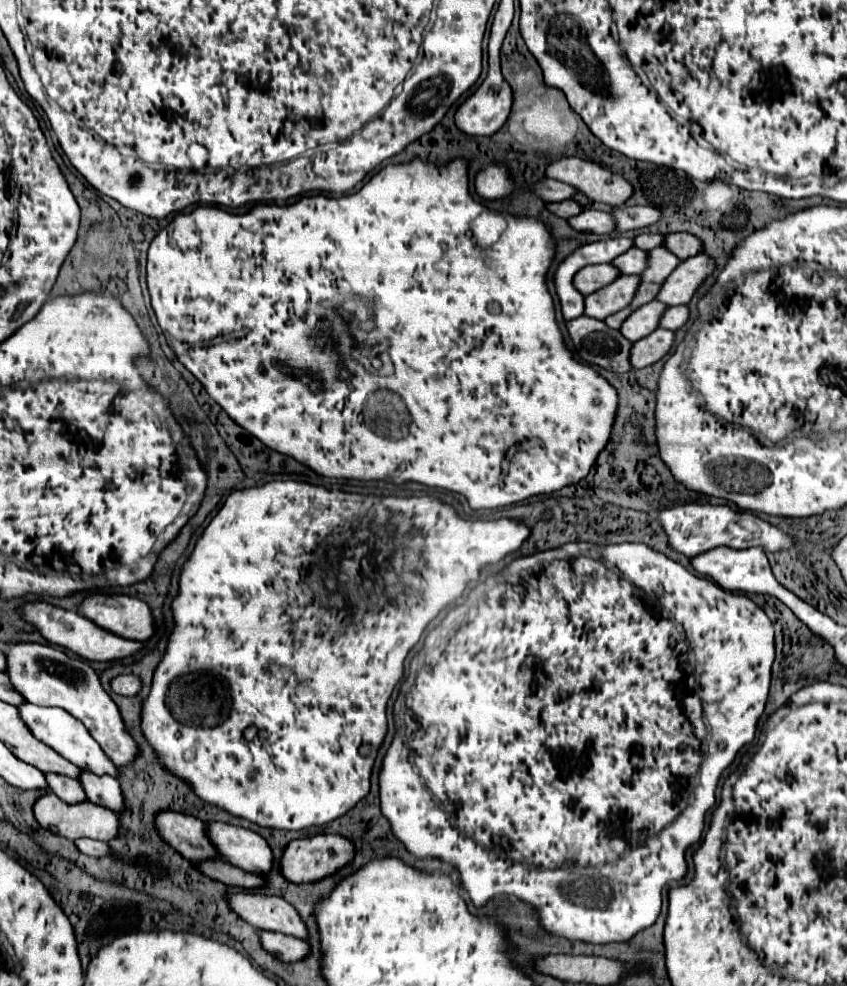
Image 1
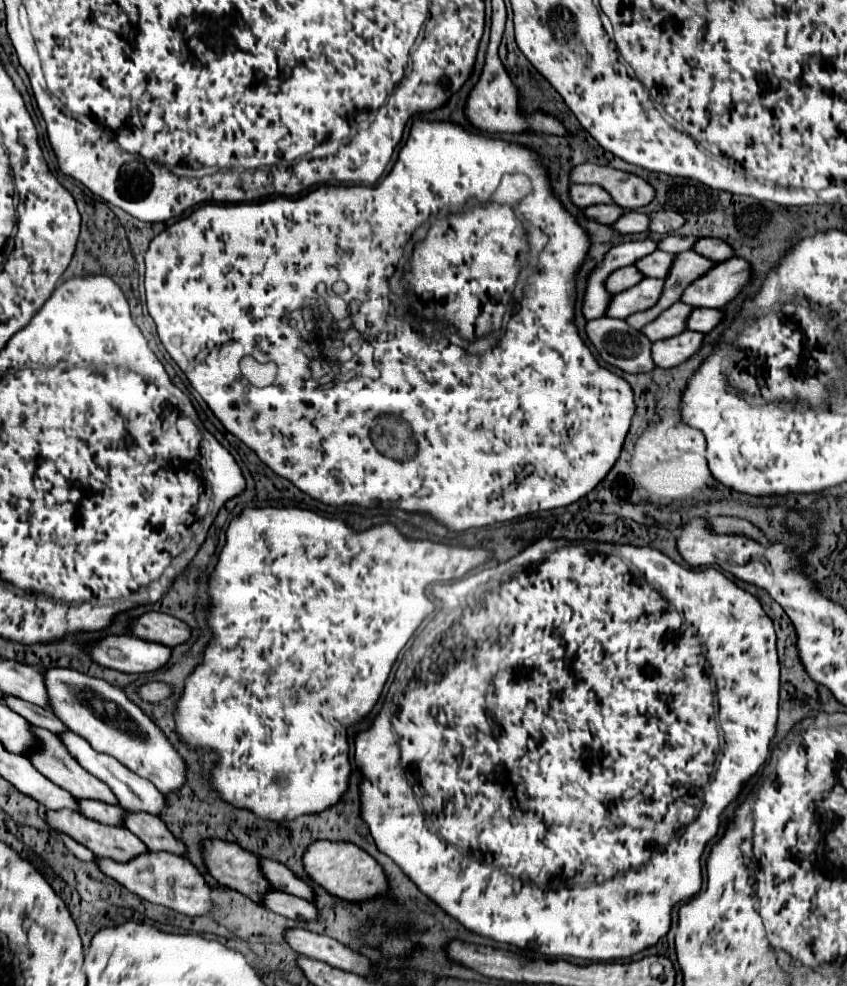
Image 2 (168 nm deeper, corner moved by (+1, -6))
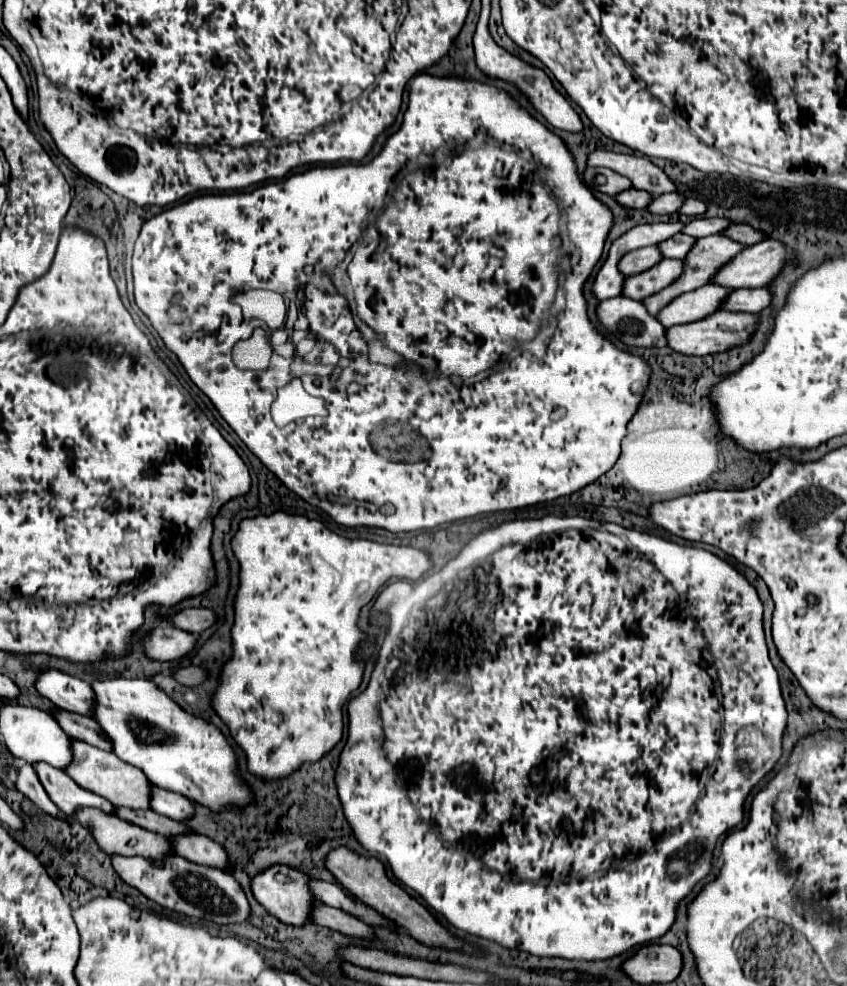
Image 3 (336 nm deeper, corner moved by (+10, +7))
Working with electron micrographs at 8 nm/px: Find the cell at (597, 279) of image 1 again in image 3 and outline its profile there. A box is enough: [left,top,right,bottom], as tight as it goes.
[619,246,661,276]

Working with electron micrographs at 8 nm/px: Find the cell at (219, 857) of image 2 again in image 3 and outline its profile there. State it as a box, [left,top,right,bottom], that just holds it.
[251,864,317,924]

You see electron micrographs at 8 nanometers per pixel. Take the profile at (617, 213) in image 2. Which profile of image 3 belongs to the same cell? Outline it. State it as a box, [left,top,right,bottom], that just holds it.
[613,188,651,208]

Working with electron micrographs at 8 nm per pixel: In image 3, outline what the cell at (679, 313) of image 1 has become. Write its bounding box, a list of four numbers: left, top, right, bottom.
[721,288,771,312]

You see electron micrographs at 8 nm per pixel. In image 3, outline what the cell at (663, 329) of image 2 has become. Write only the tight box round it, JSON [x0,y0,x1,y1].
[655,286,731,326]

